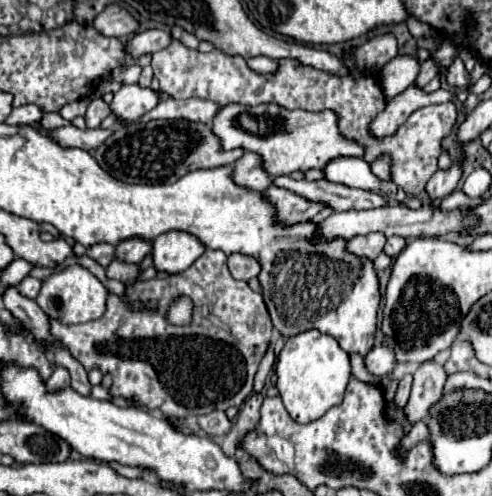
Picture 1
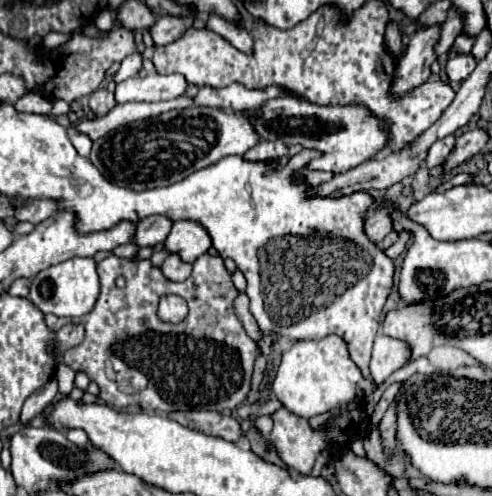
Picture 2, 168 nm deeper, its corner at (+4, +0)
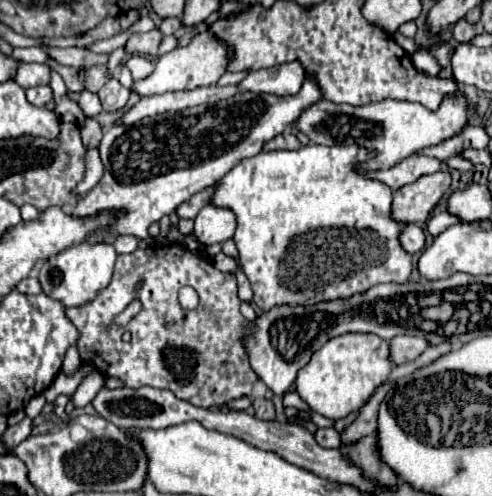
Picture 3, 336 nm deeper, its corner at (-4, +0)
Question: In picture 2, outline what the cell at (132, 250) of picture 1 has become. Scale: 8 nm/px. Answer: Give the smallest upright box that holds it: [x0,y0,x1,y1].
[132,216,172,248]

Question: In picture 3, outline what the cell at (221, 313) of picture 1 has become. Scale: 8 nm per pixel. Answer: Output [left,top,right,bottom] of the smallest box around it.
[66,244,258,408]

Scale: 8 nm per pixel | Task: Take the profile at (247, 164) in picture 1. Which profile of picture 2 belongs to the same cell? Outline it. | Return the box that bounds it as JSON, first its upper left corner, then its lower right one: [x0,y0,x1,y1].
[242,140,288,162]

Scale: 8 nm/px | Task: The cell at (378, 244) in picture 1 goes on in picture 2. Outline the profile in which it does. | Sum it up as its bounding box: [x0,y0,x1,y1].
[364,210,392,244]

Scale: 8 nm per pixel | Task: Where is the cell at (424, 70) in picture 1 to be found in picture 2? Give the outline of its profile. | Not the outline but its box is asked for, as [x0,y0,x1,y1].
[436,14,462,56]

